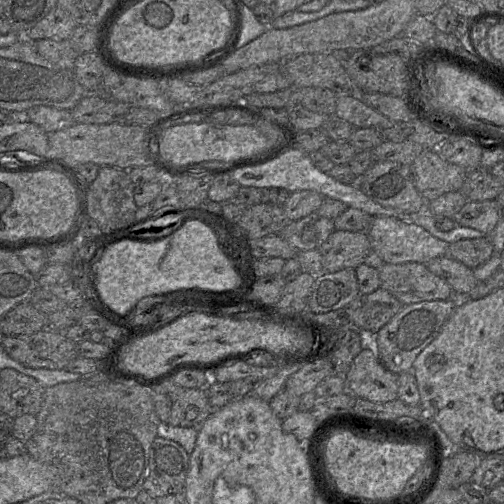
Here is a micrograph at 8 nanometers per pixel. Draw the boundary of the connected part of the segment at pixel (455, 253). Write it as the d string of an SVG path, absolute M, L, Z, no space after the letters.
M488 235L480 238L462 239L449 243L448 256L474 269L495 255L494 246Z

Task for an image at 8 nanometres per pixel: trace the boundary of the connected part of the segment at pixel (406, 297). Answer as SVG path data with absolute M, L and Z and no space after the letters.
M407 262L401 264L384 263L379 269L381 287L395 296L402 305L430 300L446 300L454 296L454 291L446 280L429 270L426 264Z

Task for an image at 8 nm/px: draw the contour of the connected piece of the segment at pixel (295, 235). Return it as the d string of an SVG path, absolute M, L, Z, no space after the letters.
M317 212L290 221L281 236L296 250L297 255L297 252L320 250L334 231L334 219L328 219Z

